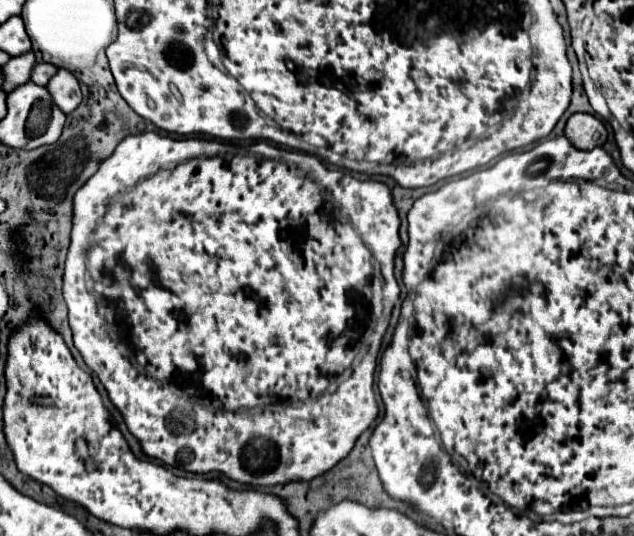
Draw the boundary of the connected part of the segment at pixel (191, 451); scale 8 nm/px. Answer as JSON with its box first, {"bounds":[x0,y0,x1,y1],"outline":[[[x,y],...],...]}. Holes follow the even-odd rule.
{"bounds":[63,131,401,487],"outline":[[[147,131],[147,133],[137,133],[137,135],[125,137],[125,139],[115,147],[113,155],[107,157],[107,159],[99,165],[99,171],[97,171],[93,177],[89,177],[89,181],[75,193],[71,243],[69,243],[69,251],[67,251],[67,259],[65,259],[65,273],[63,273],[63,297],[65,297],[65,303],[67,303],[67,311],[69,311],[67,315],[69,315],[69,327],[71,327],[71,331],[73,331],[73,343],[75,343],[75,347],[77,347],[77,351],[81,353],[85,365],[99,377],[99,381],[101,381],[103,387],[107,389],[107,395],[109,395],[111,403],[113,403],[113,405],[119,409],[119,413],[123,415],[129,433],[131,433],[133,437],[137,437],[137,441],[141,443],[141,451],[143,451],[147,457],[159,459],[159,461],[163,461],[165,465],[175,467],[175,469],[183,469],[183,471],[197,473],[197,475],[221,473],[221,475],[227,475],[227,477],[233,479],[233,481],[239,481],[239,483],[251,485],[251,487],[275,487],[275,485],[287,485],[287,483],[293,483],[293,481],[311,481],[311,479],[315,479],[315,477],[327,473],[331,467],[335,467],[341,459],[345,459],[345,457],[351,453],[351,449],[353,449],[355,441],[359,439],[359,435],[371,427],[371,423],[377,419],[377,413],[379,413],[379,407],[377,407],[377,401],[375,401],[375,393],[373,393],[373,373],[375,373],[377,353],[379,353],[379,347],[381,347],[381,337],[383,337],[385,331],[387,331],[391,309],[393,309],[393,305],[397,303],[399,293],[401,293],[399,283],[397,283],[397,279],[395,279],[395,253],[397,253],[397,249],[401,247],[401,239],[399,239],[401,219],[399,219],[397,207],[393,205],[391,189],[389,189],[385,183],[379,183],[379,181],[359,181],[359,179],[355,179],[355,177],[351,177],[351,175],[347,175],[347,173],[343,173],[343,171],[331,171],[331,169],[327,169],[327,167],[325,167],[317,157],[313,157],[313,155],[299,153],[299,151],[289,151],[289,153],[283,151],[283,149],[279,149],[279,147],[275,147],[275,145],[269,145],[269,143],[231,145],[231,143],[207,141],[207,139],[171,139],[171,137],[159,135],[159,133],[155,133],[155,131]],[[103,271],[107,271],[109,277],[111,277],[111,285],[107,285],[107,287],[109,287],[109,289],[107,289],[107,297],[111,297],[111,299],[113,299],[113,297],[117,297],[117,299],[131,299],[131,309],[129,309],[129,311],[131,311],[129,316],[131,324],[131,343],[133,344],[133,347],[135,347],[135,361],[137,361],[143,369],[135,369],[135,367],[133,367],[133,363],[131,363],[131,354],[132,359],[134,354],[125,340],[122,340],[122,338],[117,340],[111,339],[108,325],[104,318],[99,317],[99,313],[97,313],[97,297],[95,297],[95,293],[91,293],[91,291],[87,289],[87,277],[93,275],[93,273],[99,273],[99,275],[101,275]],[[365,333],[367,333],[367,339],[369,339],[369,335],[371,335],[373,341],[367,345],[367,351],[365,351],[363,361],[361,361],[359,365],[353,367],[353,373],[351,373],[349,379],[341,381],[341,383],[335,387],[333,393],[327,393],[329,385],[335,383],[333,379],[335,379],[337,375],[341,375],[347,367],[351,367],[349,357],[351,357],[355,351],[359,351],[359,349],[357,349],[357,343],[361,341],[361,337],[363,337]],[[187,357],[189,357],[189,359],[195,359],[195,361],[203,367],[203,373],[201,373],[203,387],[209,391],[209,397],[213,399],[213,403],[215,403],[215,401],[221,403],[221,409],[219,409],[219,411],[213,413],[213,409],[209,411],[209,409],[207,409],[205,405],[201,405],[201,403],[199,403],[199,405],[193,403],[191,407],[177,407],[177,393],[173,393],[171,387],[163,383],[163,377],[161,377],[161,379],[155,377],[155,371],[159,371],[161,375],[163,375],[163,373],[175,373],[175,371],[187,371],[187,367],[185,367],[185,359],[187,359]]]}

